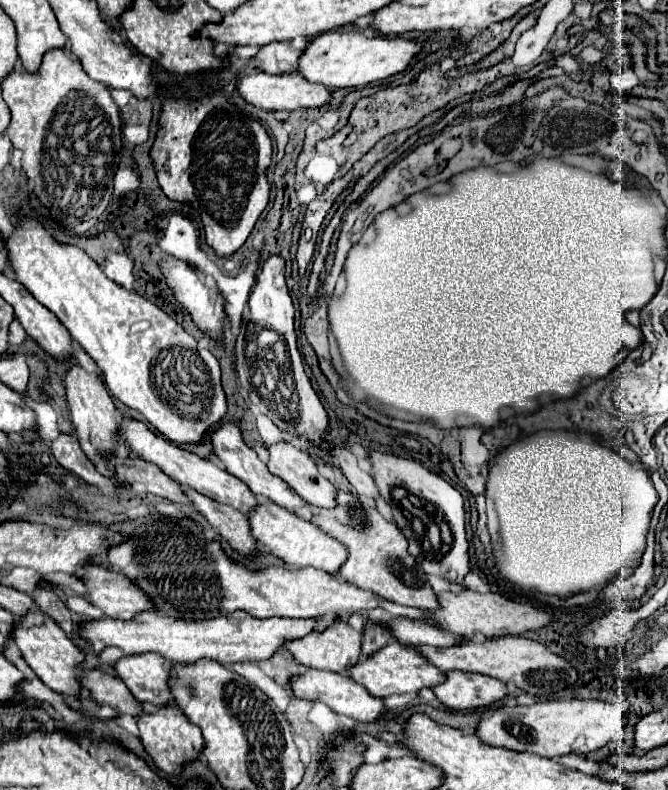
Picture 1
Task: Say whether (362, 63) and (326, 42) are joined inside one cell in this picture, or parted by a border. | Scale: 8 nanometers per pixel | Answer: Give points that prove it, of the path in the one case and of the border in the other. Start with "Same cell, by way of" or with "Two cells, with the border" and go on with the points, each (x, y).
Same cell, by way of (333, 38)

